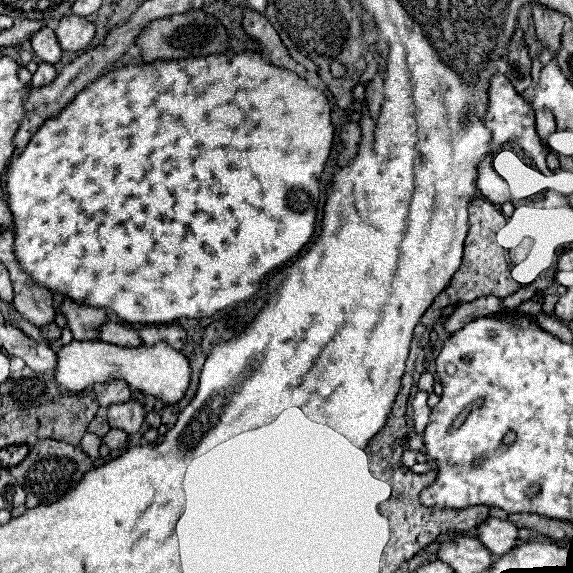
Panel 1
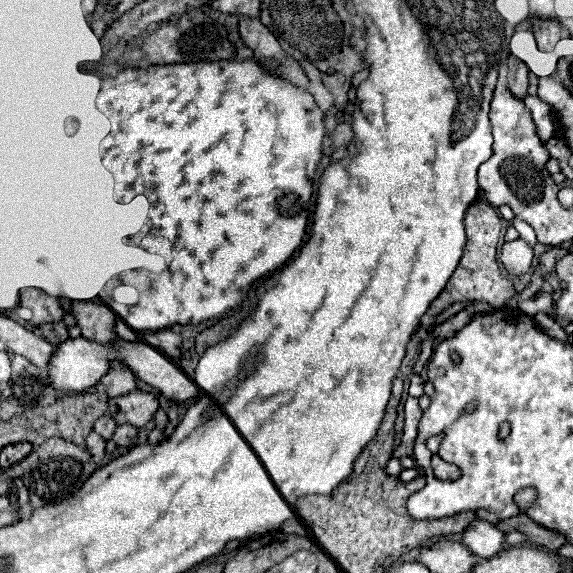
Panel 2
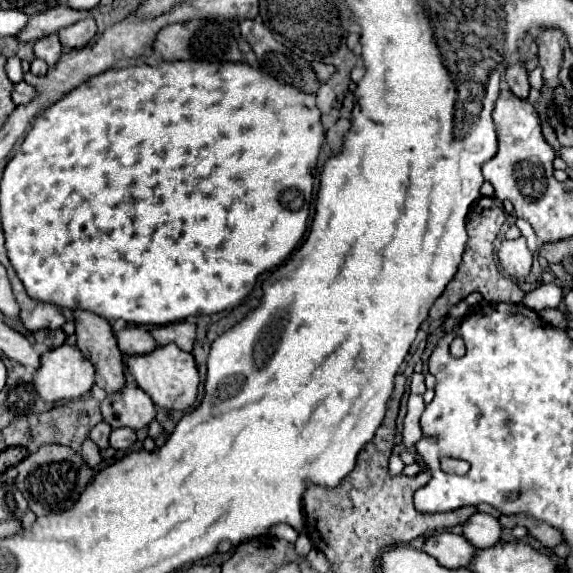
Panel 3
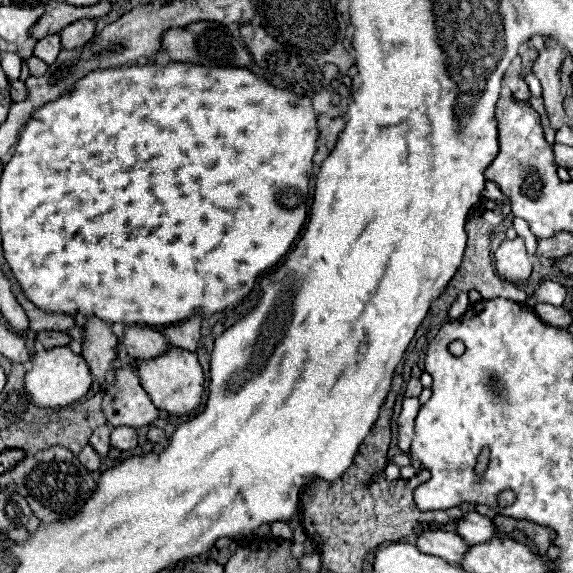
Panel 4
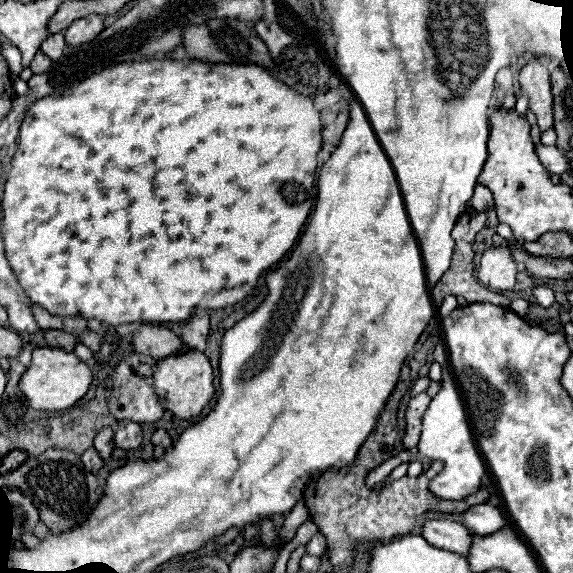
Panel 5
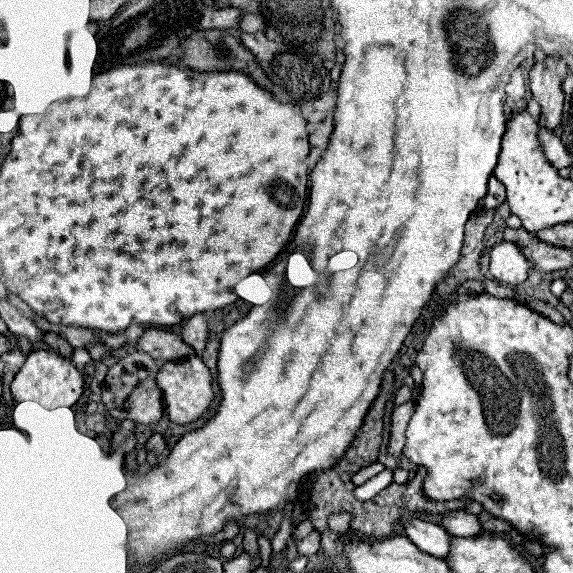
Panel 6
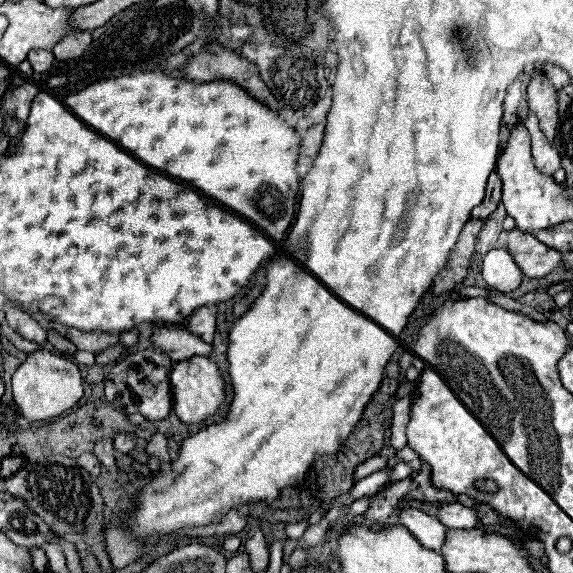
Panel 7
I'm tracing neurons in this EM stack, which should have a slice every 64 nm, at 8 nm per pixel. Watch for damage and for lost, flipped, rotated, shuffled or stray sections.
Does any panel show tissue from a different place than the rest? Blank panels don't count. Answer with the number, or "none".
none

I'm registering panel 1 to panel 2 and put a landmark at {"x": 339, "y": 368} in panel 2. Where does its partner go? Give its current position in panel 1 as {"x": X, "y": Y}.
{"x": 344, "y": 364}

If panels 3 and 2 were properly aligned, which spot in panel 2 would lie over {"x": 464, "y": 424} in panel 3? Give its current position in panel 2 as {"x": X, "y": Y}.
{"x": 458, "y": 429}

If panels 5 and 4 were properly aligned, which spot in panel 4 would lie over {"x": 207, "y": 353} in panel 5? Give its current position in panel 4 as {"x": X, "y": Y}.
{"x": 201, "y": 356}

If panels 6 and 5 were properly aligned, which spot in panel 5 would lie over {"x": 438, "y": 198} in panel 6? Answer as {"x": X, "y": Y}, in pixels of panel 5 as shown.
{"x": 427, "y": 203}

